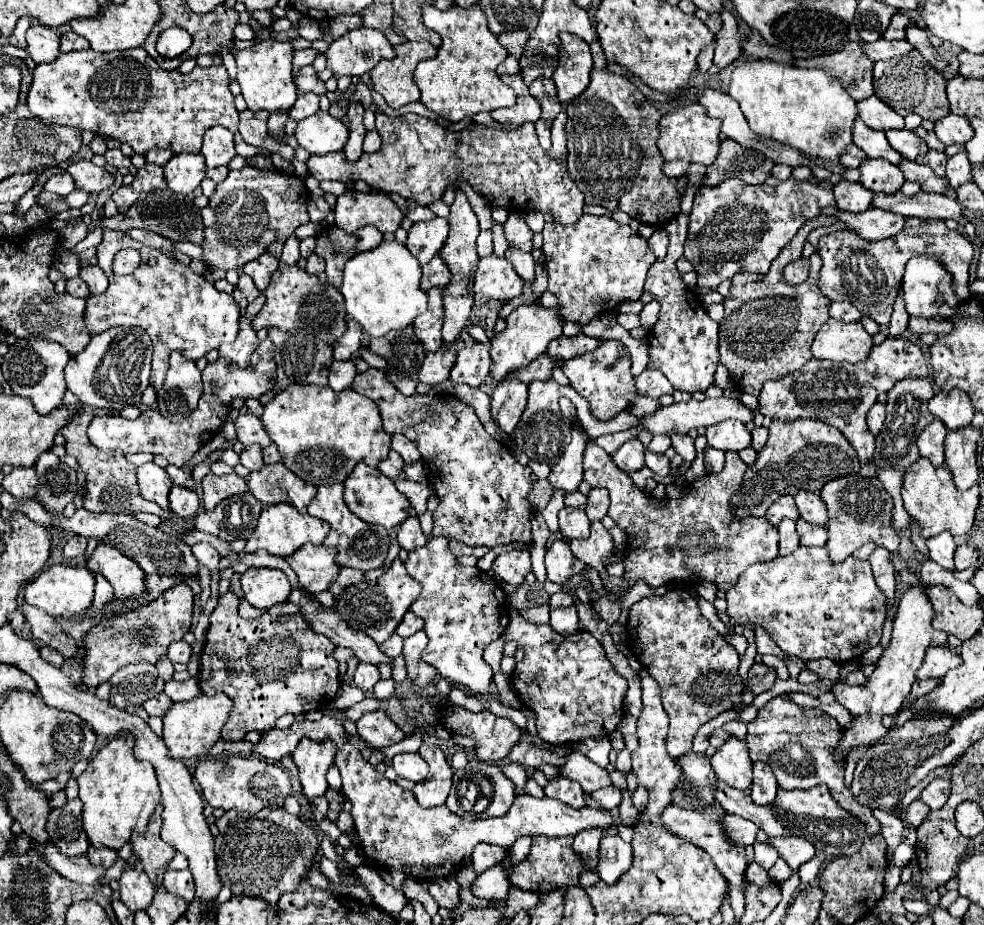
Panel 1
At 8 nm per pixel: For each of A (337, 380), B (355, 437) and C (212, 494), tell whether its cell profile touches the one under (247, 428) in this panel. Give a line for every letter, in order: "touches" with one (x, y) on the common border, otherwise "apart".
A: apart
B: touches (264, 430)
C: apart

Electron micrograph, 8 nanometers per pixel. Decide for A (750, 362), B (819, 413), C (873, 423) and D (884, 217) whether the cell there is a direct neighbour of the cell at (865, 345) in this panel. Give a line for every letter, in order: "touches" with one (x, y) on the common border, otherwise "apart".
A: touches (815, 335)
B: touches (849, 361)
C: apart
D: apart

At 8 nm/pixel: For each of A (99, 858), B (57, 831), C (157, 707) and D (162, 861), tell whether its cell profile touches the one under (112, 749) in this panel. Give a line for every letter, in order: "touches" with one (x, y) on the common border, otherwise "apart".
A: touches (103, 847)
B: touches (81, 821)
C: apart
D: touches (146, 826)

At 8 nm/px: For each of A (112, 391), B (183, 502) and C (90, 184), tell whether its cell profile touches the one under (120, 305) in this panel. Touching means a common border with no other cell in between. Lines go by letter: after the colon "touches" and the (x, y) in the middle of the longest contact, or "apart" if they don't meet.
A: touches (146, 333)
B: apart
C: apart

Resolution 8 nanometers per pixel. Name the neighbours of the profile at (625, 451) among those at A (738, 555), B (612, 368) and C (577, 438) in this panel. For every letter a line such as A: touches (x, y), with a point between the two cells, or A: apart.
A: touches (616, 466)
B: apart
C: apart

